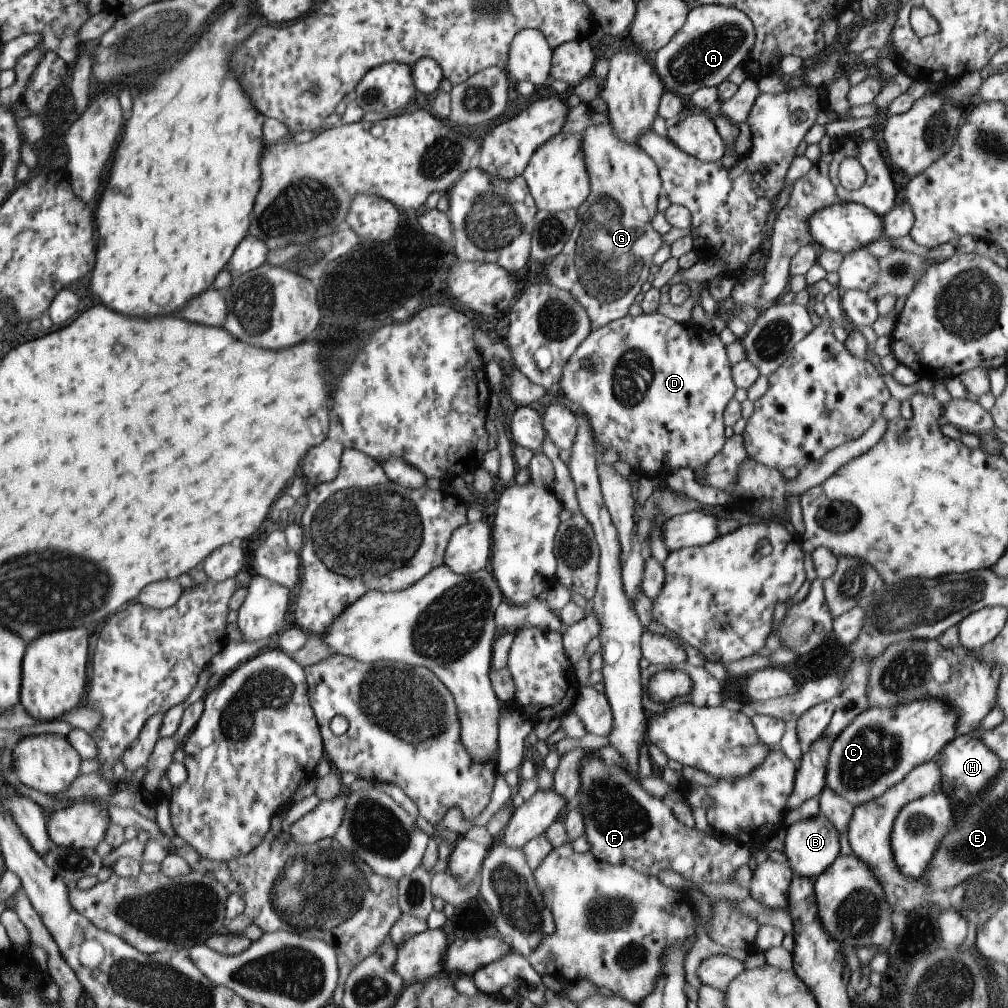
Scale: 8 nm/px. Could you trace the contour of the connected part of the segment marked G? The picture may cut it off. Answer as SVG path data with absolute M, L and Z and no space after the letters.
M590 123L586 127L586 130L581 134L582 136L582 152L584 152L584 159L586 162L586 172L590 176L590 194L586 198L584 204L580 205L578 210L579 221L577 222L576 231L570 233L570 238L568 242L564 245L562 252L557 254L553 259L545 264L547 281L552 286L556 288L570 292L574 297L574 300L586 310L588 318L590 319L592 325L592 331L606 326L609 322L618 320L623 316L628 315L628 308L634 302L634 298L638 296L640 290L646 280L648 280L648 275L655 270L652 258L654 254L660 249L660 234L652 227L652 218L656 215L658 210L656 206L658 204L658 198L660 198L660 190L662 190L662 184L660 180L660 170L656 166L653 158L650 158L649 154L638 144L630 144L629 142L620 142L616 136L614 136L614 131L612 126L609 124L593 124Z

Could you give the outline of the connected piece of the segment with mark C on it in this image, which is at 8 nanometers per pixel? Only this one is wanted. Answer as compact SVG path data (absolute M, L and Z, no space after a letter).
M920 699L886 709L869 707L831 742L825 788L844 798L853 808L861 806L899 784L914 768L935 761L944 746L956 737L956 732L957 715L943 701Z

